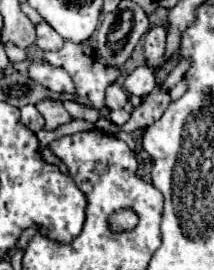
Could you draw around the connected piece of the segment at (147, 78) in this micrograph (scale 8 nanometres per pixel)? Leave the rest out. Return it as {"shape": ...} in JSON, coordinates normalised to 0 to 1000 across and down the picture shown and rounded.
{"shape":[[[636,248],[579,300],[579,330],[607,352],[682,359],[729,330],[729,285],[701,248]]]}

